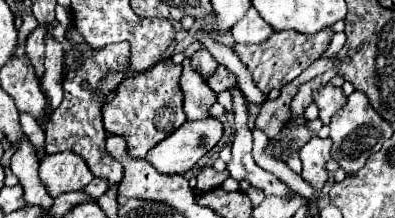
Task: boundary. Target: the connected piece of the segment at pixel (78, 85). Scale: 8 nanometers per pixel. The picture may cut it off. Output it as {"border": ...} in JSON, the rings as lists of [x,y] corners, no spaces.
{"border":[[[125,42],[109,44],[105,50],[89,50],[85,46],[81,66],[75,62],[73,52],[67,54],[67,66],[69,66],[69,74],[63,82],[65,98],[61,106],[51,112],[51,118],[45,126],[45,152],[47,154],[57,154],[65,150],[75,152],[87,162],[93,176],[107,180],[109,186],[115,186],[123,176],[123,166],[105,152],[107,132],[103,128],[103,118],[101,118],[101,108],[105,98],[99,94],[97,86],[109,70],[125,70],[129,66],[129,44]]]}

